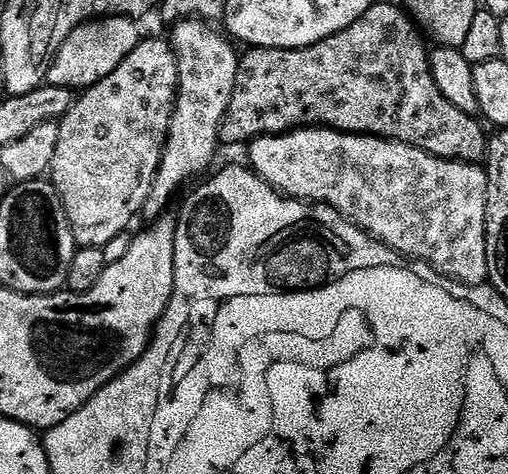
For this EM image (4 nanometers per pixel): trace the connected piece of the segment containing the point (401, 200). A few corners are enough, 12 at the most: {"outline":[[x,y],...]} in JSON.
{"outline":[[266,134],[250,169],[469,286],[487,172],[388,138]]}

